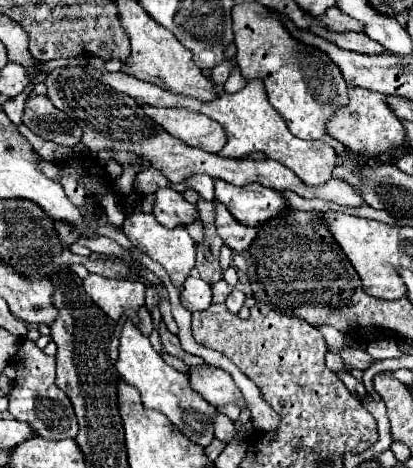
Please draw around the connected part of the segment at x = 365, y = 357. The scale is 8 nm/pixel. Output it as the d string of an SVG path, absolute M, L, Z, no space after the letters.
M343 349L339 353L343 357L343 361L353 367L353 369L359 369L359 371L365 371L371 367L371 363L375 363L375 359L365 351L365 349Z

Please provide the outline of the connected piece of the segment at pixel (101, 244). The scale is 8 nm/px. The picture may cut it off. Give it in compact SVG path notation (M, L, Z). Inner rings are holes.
M99 236L91 239L81 237L77 240L77 242L80 245L89 248L91 252L131 259L131 255L129 255L129 253L127 253L123 247L108 237Z

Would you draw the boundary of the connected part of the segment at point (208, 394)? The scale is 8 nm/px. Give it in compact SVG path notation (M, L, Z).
M211 365L191 367L189 383L197 393L203 395L203 399L207 399L215 407L235 403L241 409L247 409L247 403L243 401L241 391L231 379L231 375L217 367L211 367Z

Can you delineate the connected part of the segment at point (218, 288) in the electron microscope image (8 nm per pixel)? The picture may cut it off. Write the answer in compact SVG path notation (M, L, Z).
M223 279L217 281L217 283L213 283L211 289L213 289L213 303L223 303L227 299L227 295L233 291L233 287L227 285Z

